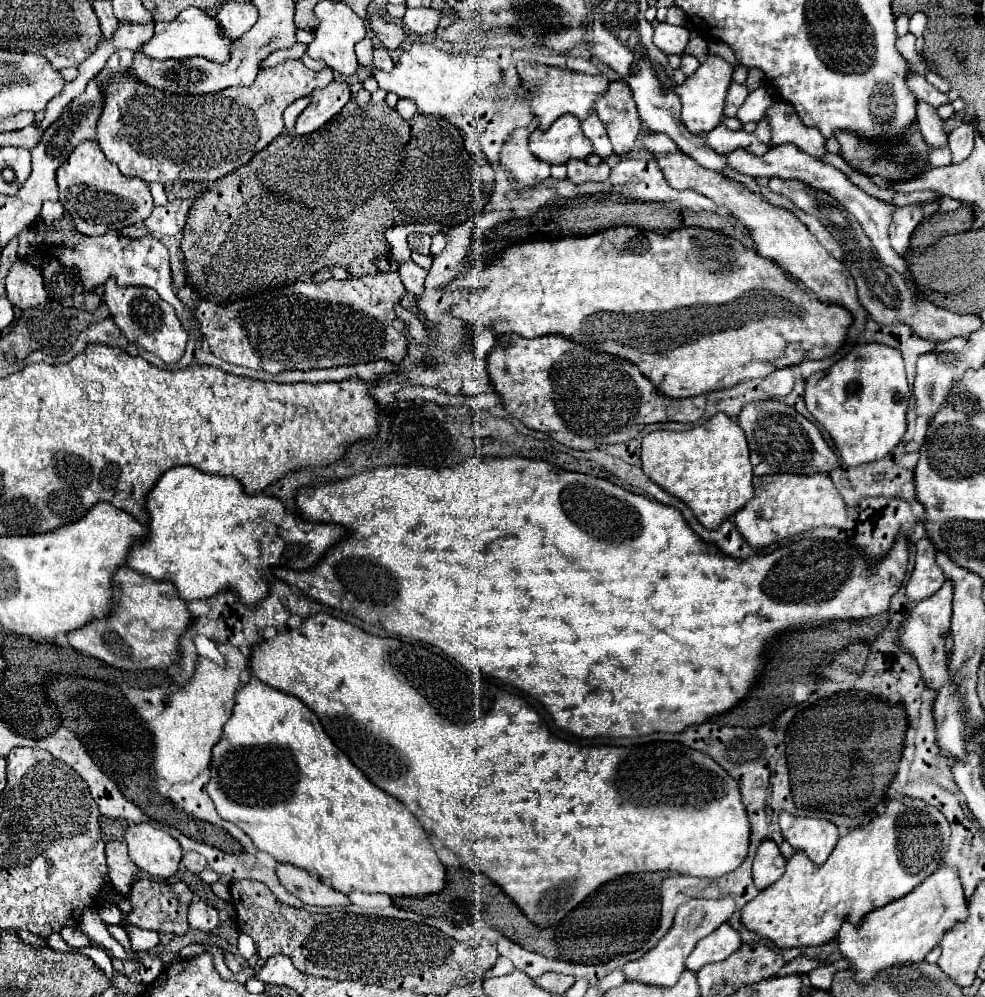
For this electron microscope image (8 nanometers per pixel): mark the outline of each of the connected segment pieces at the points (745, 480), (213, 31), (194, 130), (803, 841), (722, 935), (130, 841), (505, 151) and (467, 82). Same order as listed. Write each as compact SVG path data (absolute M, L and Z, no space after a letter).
M713 415L705 423L689 429L689 431L653 431L645 435L641 445L641 467L645 475L657 483L667 493L679 497L683 503L689 505L689 509L695 513L701 525L707 529L717 529L725 519L735 515L739 509L745 507L747 501L753 499L753 473L749 463L749 449L745 441L743 429L727 415Z
M187 7L177 15L175 21L155 23L155 33L141 51L155 59L187 59L199 55L215 63L227 63L235 47L233 43L237 43L237 39L225 37L225 31L221 29L221 25L213 15L207 15L197 7Z
M117 49L97 79L105 85L105 109L97 123L97 143L105 157L111 163L117 163L123 175L141 177L147 183L173 183L173 181L209 181L223 177L255 157L265 149L273 137L283 131L283 109L299 97L311 95L313 89L321 89L333 81L333 71L311 71L301 61L285 61L273 69L265 69L257 75L251 87L229 87L213 95L171 95L161 93L159 89L147 89L133 77L127 77L125 71L131 65L133 51Z
M787 811L779 815L779 825L783 837L789 841L793 849L801 849L809 855L809 859L817 865L825 863L831 855L839 831L837 825L827 819L813 819L813 817L797 817Z
M721 923L709 937L701 939L693 953L687 957L685 967L691 971L699 971L703 965L707 963L715 963L715 961L723 961L725 957L729 957L733 951L737 951L741 947L741 935L739 931L729 923Z
M139 823L127 829L125 841L129 857L141 871L161 879L169 879L177 873L183 849L169 833L163 833L149 823Z
M515 129L499 153L499 165L513 177L511 183L517 187L515 193L521 193L523 189L531 191L535 185L549 179L549 163L539 161L529 151L529 133L529 129Z
M411 45L401 53L391 73L375 71L375 79L387 93L393 91L401 99L415 101L419 113L433 117L455 115L469 105L473 97L495 99L497 91L503 87L503 71L495 61L471 53L443 51L433 45Z

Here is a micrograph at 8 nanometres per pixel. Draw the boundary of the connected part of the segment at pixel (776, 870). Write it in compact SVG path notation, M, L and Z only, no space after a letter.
M763 839L757 847L755 859L753 859L753 881L757 889L765 889L769 883L777 881L781 877L785 867L785 857L779 853L777 843L771 839Z

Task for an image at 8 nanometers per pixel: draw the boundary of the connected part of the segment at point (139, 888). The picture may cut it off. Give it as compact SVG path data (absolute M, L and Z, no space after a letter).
M151 877L139 879L131 893L131 905L133 905L133 913L129 917L125 917L125 923L137 925L141 929L151 929L151 931L163 931L163 933L175 933L175 935L185 935L189 925L187 925L187 909L191 903L191 891L185 883L167 883L167 881L157 881Z

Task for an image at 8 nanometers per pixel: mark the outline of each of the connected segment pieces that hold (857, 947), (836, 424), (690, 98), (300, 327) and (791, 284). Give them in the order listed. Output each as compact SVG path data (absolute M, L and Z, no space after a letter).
M939 867L913 893L867 913L859 923L843 921L837 949L851 963L855 981L871 981L879 971L897 963L919 963L941 941L941 933L967 917L967 899L955 869Z
M863 343L855 345L843 359L839 359L831 369L825 373L813 373L809 381L805 381L805 405L809 413L827 429L831 439L835 441L835 447L847 465L861 465L869 461L877 461L885 457L893 447L901 441L907 421L905 411L909 405L909 383L905 379L905 367L901 361L901 353L897 349L887 345L875 345L875 343Z
M709 55L701 67L687 77L683 85L677 85L677 93L681 99L681 119L691 133L709 131L723 121L723 107L729 85L733 81L733 67L719 55Z
M387 271L379 275L365 277L349 277L349 279L329 279L325 283L297 281L293 285L277 285L271 289L255 291L237 301L217 305L199 295L199 303L195 305L195 321L211 347L215 357L221 357L227 363L235 363L249 369L263 369L271 375L281 371L311 371L323 367L339 367L339 365L357 365L371 361L389 361L401 363L407 355L409 347L409 331L407 325L397 317L395 305L401 303L407 289L399 277L399 271Z
M611 227L611 229L603 229L595 235L583 235L583 237L525 241L525 243L513 245L513 247L505 249L501 255L497 255L497 259L493 261L491 267L483 267L483 263L475 263L461 279L455 279L453 283L445 285L445 289L473 291L467 301L463 301L451 309L451 313L455 317L461 317L469 325L477 325L479 329L493 325L497 335L517 333L527 339L535 339L535 337L549 335L549 333L561 333L561 335L573 337L573 341L585 341L585 345L593 345L593 349L601 349L605 353L613 353L619 357L625 355L629 361L633 361L641 369L641 373L651 377L651 381L669 397L701 395L701 393L709 393L715 389L733 387L745 379L763 379L769 373L773 373L773 369L779 369L785 365L797 365L805 357L811 357L811 359L829 357L845 343L847 329L853 321L845 309L841 309L837 305L825 305L805 285L801 285L797 279L789 277L771 259L765 259L759 253L755 253L755 249L749 249L749 247L741 245L739 241L729 239L725 235L719 235L713 229L699 229L699 227L683 227L683 229L675 229L675 231L667 231L667 233L645 231L639 227Z

